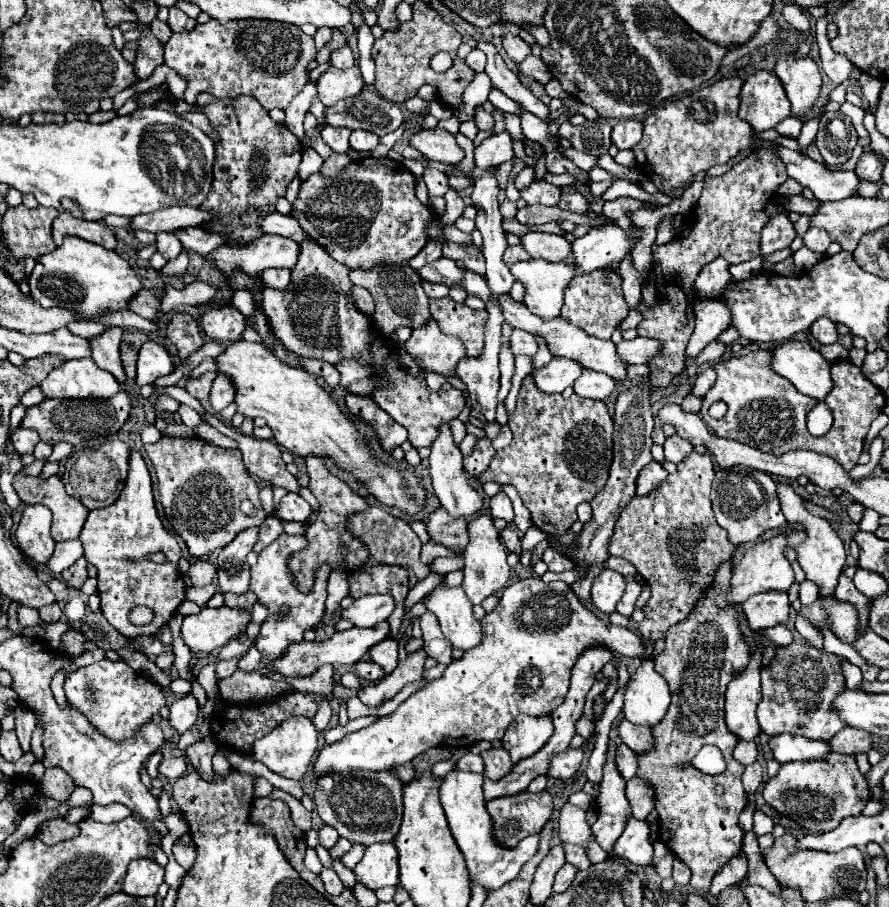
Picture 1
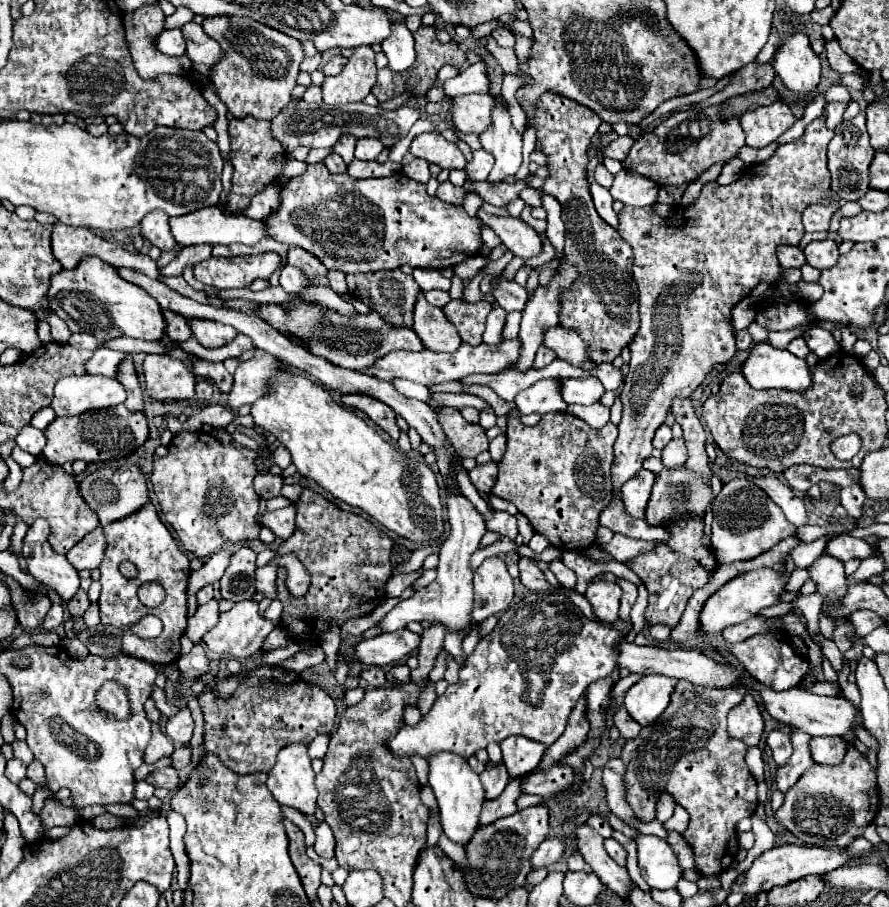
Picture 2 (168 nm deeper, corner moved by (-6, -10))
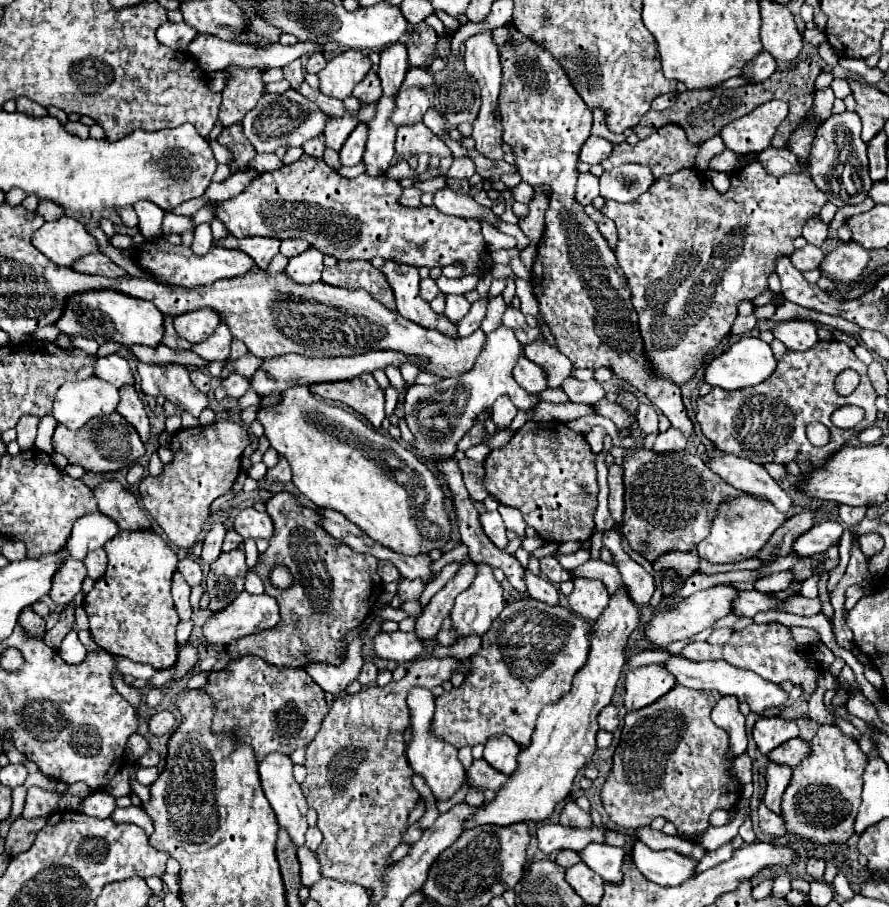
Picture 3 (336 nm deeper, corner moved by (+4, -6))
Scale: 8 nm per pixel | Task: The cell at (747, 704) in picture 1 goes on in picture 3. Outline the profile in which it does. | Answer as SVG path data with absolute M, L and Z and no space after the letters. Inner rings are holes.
M723 696L711 710L711 720L729 734L729 756L735 758L745 752L747 736L745 736L745 716L739 710L739 702L733 696Z

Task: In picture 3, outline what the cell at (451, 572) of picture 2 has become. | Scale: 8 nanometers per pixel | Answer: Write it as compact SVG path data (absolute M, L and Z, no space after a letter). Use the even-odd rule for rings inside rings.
M402 580L398 586L397 594L402 602L406 602L417 600L423 590L425 590L425 584L421 580Z

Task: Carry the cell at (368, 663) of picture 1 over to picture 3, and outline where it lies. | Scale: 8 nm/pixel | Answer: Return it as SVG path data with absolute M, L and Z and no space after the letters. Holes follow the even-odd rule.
M365 662L357 680L361 682L361 686L371 686L371 684L375 684L375 680L377 680L377 672L379 672L379 670L377 670L377 666L375 666L373 662Z

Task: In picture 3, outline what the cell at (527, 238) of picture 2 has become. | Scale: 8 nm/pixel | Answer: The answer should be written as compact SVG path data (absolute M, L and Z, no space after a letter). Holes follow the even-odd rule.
M443 188L433 194L433 206L449 216L487 220L489 224L495 224L499 220L499 216L495 216L489 208L479 206L469 194L457 194L449 188Z

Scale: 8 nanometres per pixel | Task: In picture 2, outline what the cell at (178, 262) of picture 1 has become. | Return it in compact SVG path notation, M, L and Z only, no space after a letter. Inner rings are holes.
M199 244L199 246L187 246L177 252L177 256L163 268L159 268L162 276L182 276L183 270L187 265L195 265L203 262L211 256L211 244Z

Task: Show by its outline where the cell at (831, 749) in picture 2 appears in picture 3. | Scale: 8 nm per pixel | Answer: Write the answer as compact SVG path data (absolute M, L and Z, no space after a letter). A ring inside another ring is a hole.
M793 738L787 740L785 744L777 746L773 752L769 752L769 760L777 762L777 764L787 764L787 766L797 766L799 762L803 762L803 758L809 754L809 744L803 742L801 738Z

